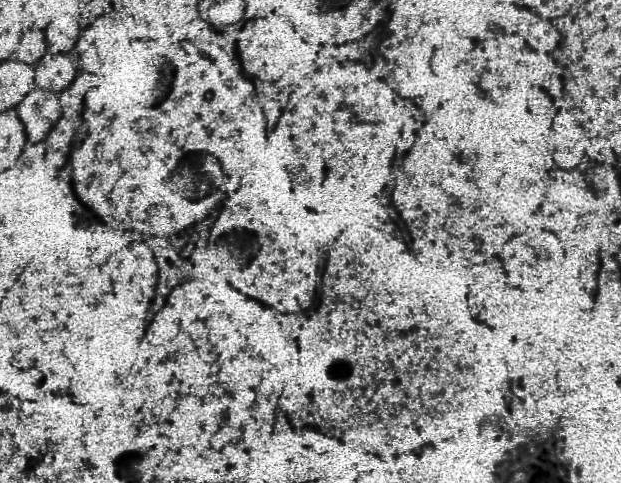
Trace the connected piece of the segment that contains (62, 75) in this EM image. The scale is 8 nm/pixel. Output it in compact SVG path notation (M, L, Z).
M45 53L35 65L35 85L51 91L61 91L71 83L77 69L67 53Z

